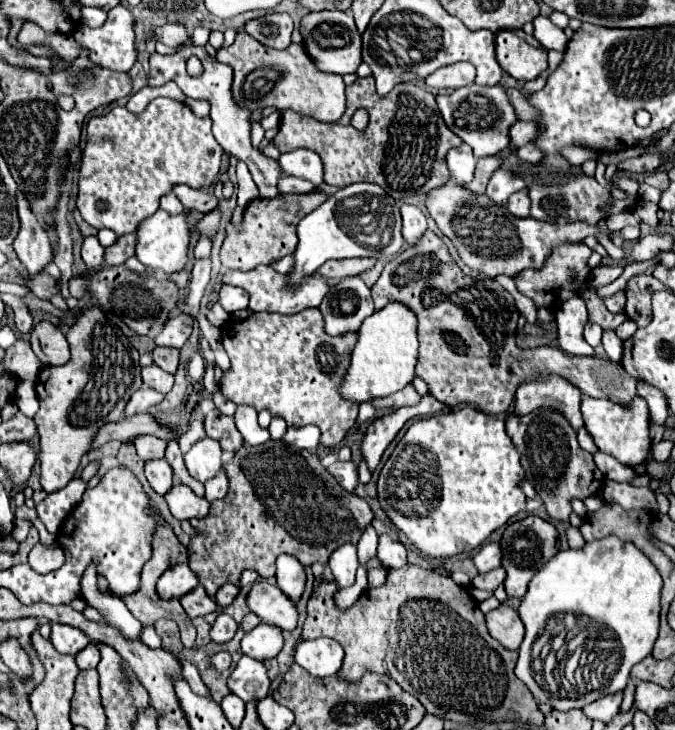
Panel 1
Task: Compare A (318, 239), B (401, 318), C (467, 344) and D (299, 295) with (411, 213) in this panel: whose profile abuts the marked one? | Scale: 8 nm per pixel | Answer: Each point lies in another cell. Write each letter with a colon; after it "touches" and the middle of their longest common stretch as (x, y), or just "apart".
A: touches (401, 225)
B: apart
C: touches (418, 240)
D: apart

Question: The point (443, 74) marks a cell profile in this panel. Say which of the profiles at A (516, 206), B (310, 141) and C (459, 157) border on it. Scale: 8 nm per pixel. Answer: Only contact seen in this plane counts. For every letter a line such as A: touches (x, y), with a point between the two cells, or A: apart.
A: apart
B: touches (428, 88)
C: apart

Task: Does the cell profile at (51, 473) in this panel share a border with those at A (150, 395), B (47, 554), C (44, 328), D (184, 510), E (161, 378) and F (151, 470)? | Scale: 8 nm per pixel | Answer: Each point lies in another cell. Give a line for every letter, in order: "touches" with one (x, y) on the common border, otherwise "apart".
A: touches (129, 399)
B: apart
C: touches (68, 358)
D: apart
E: touches (141, 377)
F: apart

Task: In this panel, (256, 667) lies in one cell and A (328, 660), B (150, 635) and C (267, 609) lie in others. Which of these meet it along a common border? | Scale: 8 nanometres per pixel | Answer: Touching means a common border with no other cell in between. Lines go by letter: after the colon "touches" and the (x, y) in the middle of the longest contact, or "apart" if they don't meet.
A: apart
B: apart
C: apart

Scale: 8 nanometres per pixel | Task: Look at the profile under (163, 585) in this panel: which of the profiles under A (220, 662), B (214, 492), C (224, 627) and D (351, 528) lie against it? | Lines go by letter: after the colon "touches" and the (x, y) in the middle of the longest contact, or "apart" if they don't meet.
A: apart
B: apart
C: apart
D: touches (194, 573)

